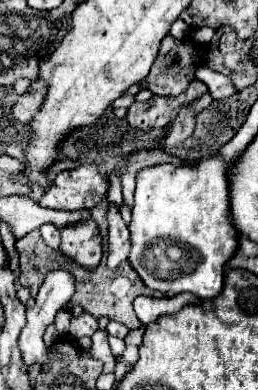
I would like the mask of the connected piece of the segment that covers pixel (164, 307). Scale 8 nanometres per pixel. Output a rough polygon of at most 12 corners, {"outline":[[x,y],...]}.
{"outline":[[192,294],[172,298],[138,296],[134,310],[146,326],[184,304],[202,304]]}

